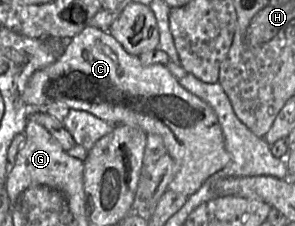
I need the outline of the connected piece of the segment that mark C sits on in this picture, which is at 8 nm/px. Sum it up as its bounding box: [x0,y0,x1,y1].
[23,24,230,197]

